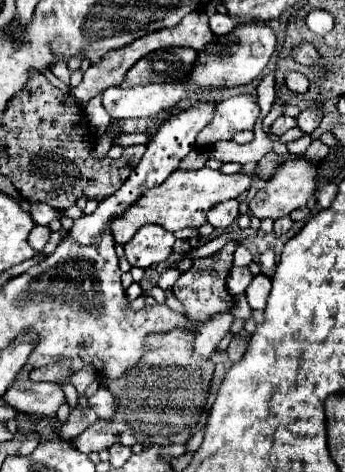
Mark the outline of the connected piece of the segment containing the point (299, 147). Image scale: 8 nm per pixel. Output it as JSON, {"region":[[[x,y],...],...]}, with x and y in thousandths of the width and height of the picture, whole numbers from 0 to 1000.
{"region":[[[881,286],[881,290],[870,290],[870,294],[858,294],[858,299],[841,299],[829,311],[835,311],[835,320],[846,324],[846,328],[875,328],[881,320],[887,320],[887,311],[899,307],[899,290],[893,286]]]}

